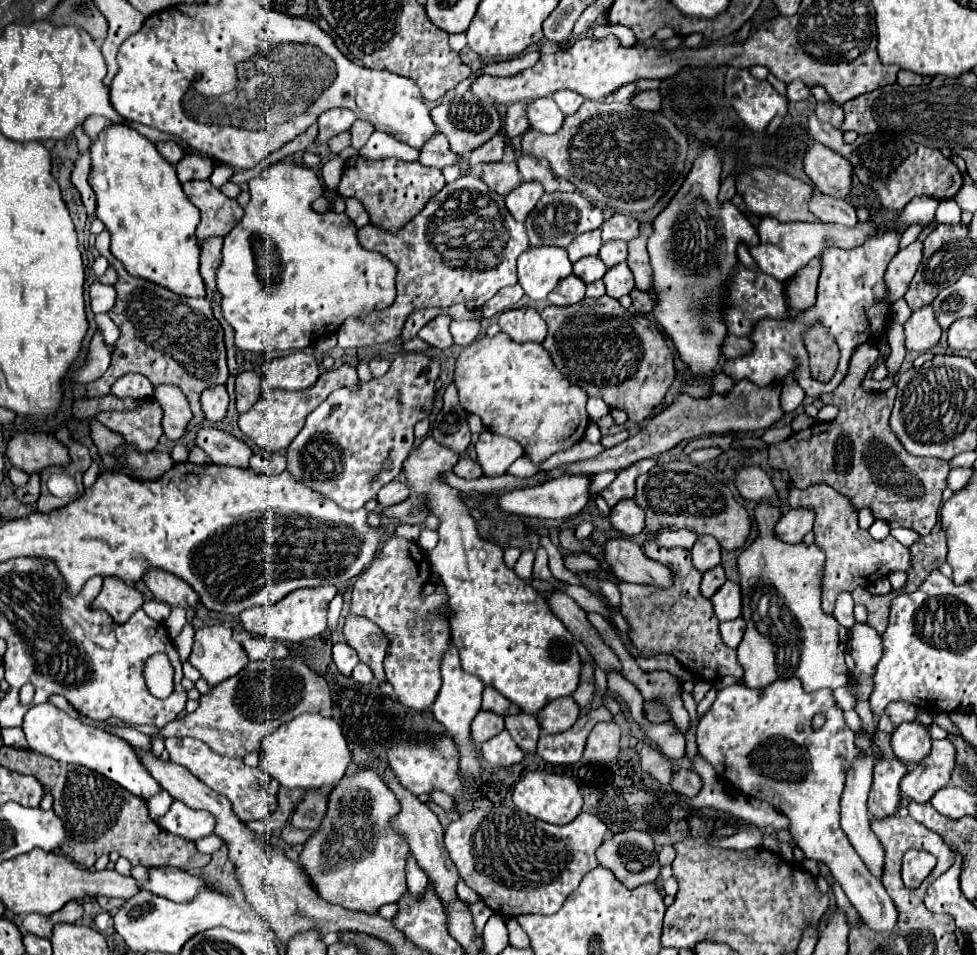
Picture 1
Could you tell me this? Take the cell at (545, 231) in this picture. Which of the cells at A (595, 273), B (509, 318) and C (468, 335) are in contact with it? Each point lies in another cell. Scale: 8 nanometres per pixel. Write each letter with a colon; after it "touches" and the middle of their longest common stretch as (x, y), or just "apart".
A: apart
B: apart
C: apart

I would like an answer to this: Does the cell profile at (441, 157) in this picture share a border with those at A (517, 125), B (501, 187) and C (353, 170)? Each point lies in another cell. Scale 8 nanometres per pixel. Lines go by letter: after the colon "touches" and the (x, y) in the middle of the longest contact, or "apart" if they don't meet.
A: apart
B: apart
C: touches (428, 166)

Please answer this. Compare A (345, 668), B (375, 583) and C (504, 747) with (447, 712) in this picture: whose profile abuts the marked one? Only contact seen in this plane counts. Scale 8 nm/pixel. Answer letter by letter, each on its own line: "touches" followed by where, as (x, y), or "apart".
A: apart
B: touches (441, 676)
C: touches (479, 753)

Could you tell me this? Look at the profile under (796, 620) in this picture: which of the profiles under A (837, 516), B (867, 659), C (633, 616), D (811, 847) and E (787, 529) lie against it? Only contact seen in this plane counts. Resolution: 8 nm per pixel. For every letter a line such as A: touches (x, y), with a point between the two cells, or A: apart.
A: touches (822, 579)
B: touches (847, 640)
C: touches (731, 675)
D: touches (774, 681)
E: touches (781, 539)

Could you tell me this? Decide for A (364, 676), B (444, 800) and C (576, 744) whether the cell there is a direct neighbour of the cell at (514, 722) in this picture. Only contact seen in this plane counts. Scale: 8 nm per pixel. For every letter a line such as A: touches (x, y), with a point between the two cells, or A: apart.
A: apart
B: apart
C: touches (537, 743)

